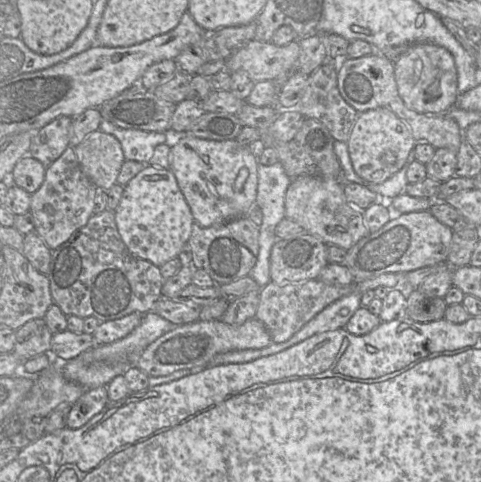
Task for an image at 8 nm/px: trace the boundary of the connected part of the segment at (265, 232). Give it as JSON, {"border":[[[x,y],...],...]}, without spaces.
{"border":[[[278,161],[271,166],[258,163],[258,188],[256,205],[263,213],[260,226],[259,253],[251,276],[262,288],[270,281],[270,254],[277,242],[276,226],[285,218],[285,198],[292,179]]]}

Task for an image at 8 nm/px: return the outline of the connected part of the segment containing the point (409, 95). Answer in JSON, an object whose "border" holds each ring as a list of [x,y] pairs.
{"border":[[[433,43],[412,44],[395,62],[395,80],[405,105],[426,115],[441,115],[451,109],[459,94],[454,57],[444,47]]]}

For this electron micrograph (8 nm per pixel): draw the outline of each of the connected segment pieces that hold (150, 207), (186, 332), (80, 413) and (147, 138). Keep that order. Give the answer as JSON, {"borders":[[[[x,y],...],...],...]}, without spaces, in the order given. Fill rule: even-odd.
{"borders":[[[[147,166],[124,186],[115,210],[117,230],[129,251],[157,267],[177,258],[192,233],[194,218],[170,168]]],[[[256,317],[239,326],[232,326],[221,320],[202,321],[177,326],[148,345],[136,366],[149,377],[167,376],[177,370],[192,369],[207,365],[217,354],[235,350],[262,349],[272,343],[272,338]]],[[[107,386],[86,390],[81,397],[72,404],[67,419],[67,428],[77,429],[88,423],[99,414],[108,404]]],[[[103,120],[99,129],[113,135],[121,144],[125,160],[148,163],[157,145],[171,141],[170,132],[124,129]]]]}

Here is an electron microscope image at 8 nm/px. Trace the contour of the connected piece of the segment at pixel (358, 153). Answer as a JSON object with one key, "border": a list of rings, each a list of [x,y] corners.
{"border":[[[376,108],[358,113],[347,142],[355,173],[368,182],[382,184],[405,165],[417,142],[409,127],[388,108]]]}

